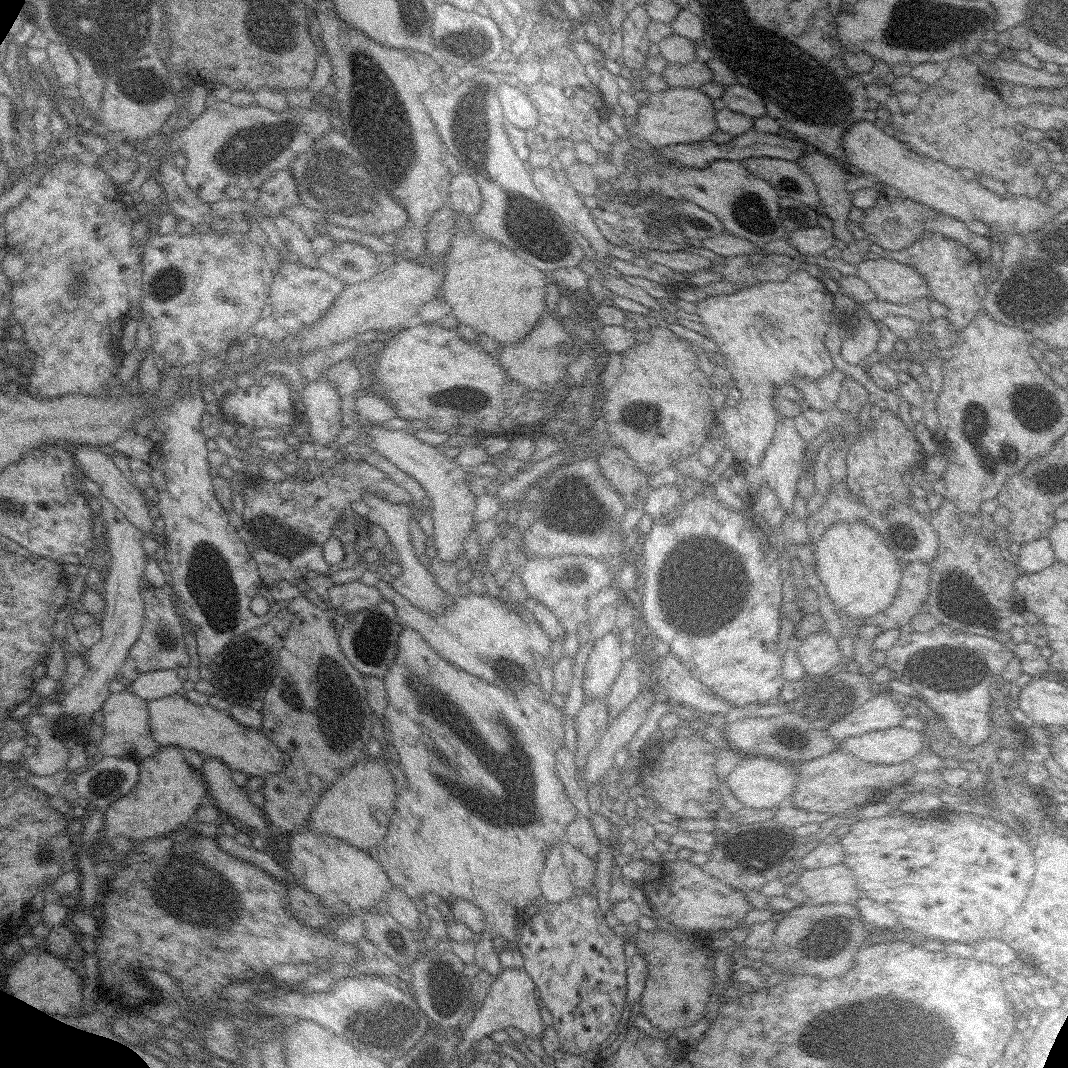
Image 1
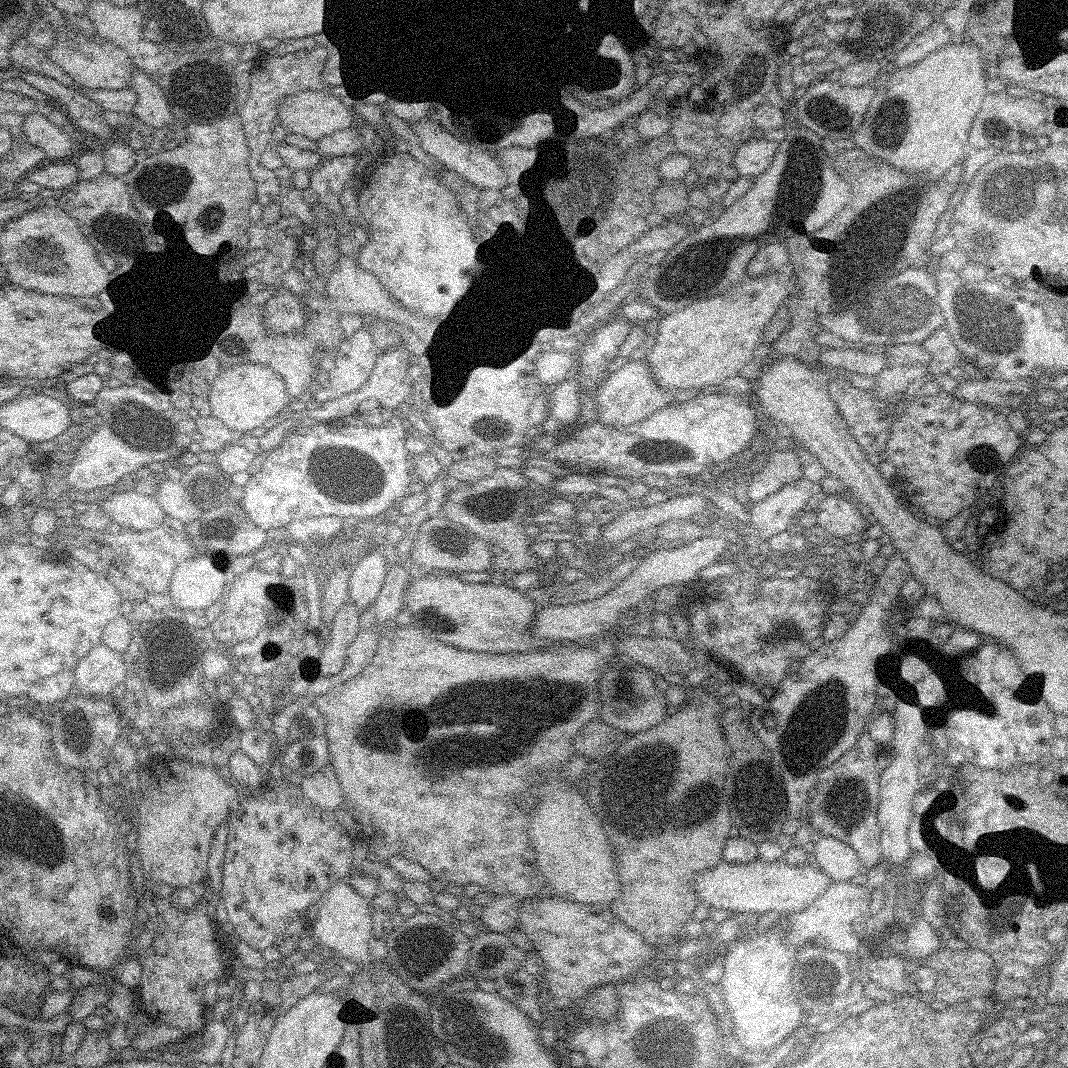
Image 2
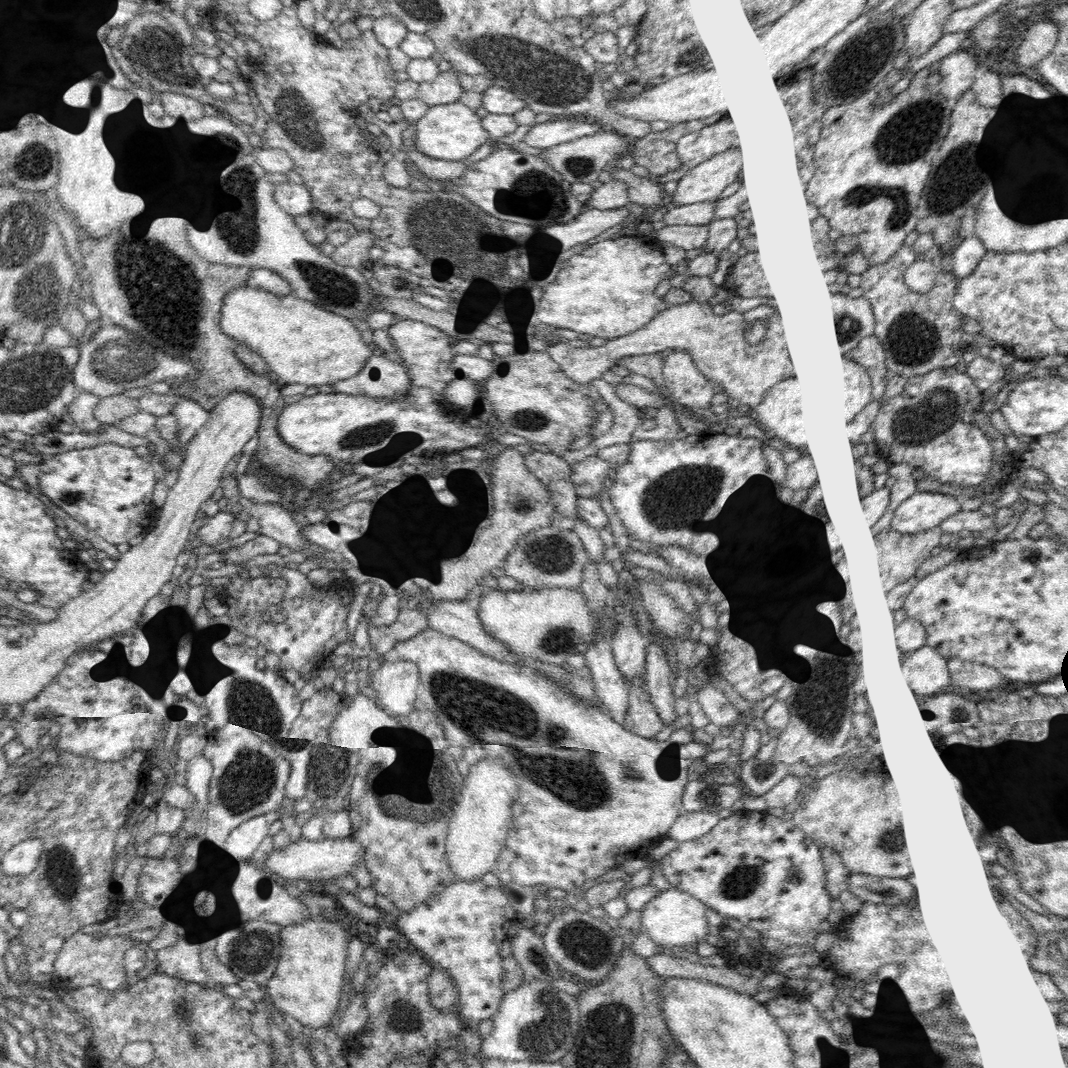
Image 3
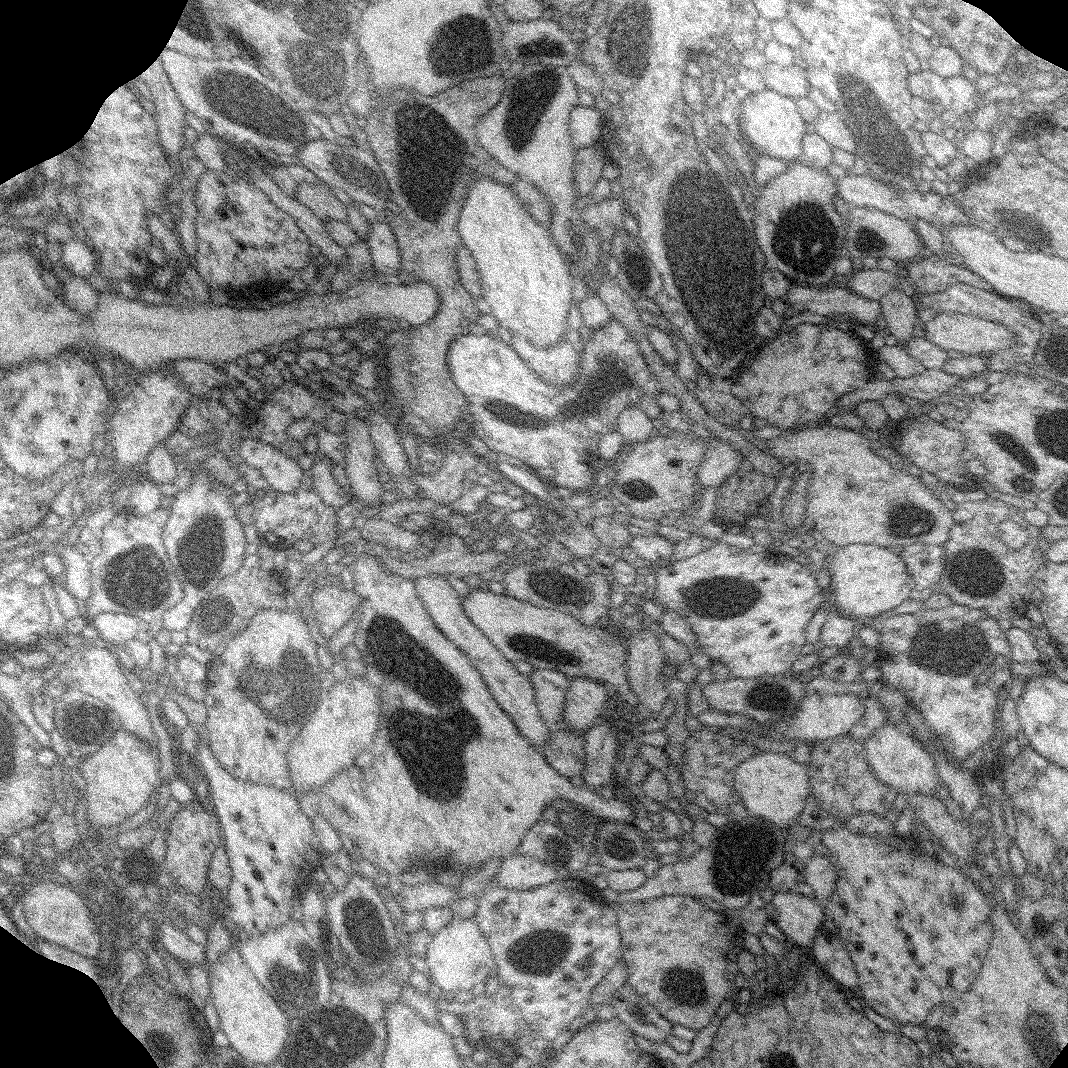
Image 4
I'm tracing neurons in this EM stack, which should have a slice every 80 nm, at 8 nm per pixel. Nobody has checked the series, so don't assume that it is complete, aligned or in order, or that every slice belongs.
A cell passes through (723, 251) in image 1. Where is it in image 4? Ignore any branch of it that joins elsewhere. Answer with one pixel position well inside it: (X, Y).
(840, 300)

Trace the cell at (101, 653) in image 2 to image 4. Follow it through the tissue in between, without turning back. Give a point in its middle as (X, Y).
(799, 919)

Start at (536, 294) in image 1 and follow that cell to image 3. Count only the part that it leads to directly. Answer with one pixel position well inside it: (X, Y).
(314, 347)

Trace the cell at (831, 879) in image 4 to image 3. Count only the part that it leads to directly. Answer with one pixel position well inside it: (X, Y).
(910, 636)

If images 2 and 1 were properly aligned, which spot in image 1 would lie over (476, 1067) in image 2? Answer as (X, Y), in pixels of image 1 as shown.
(358, 1046)

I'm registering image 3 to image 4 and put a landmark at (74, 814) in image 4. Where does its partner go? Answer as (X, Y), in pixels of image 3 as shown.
(286, 1043)

